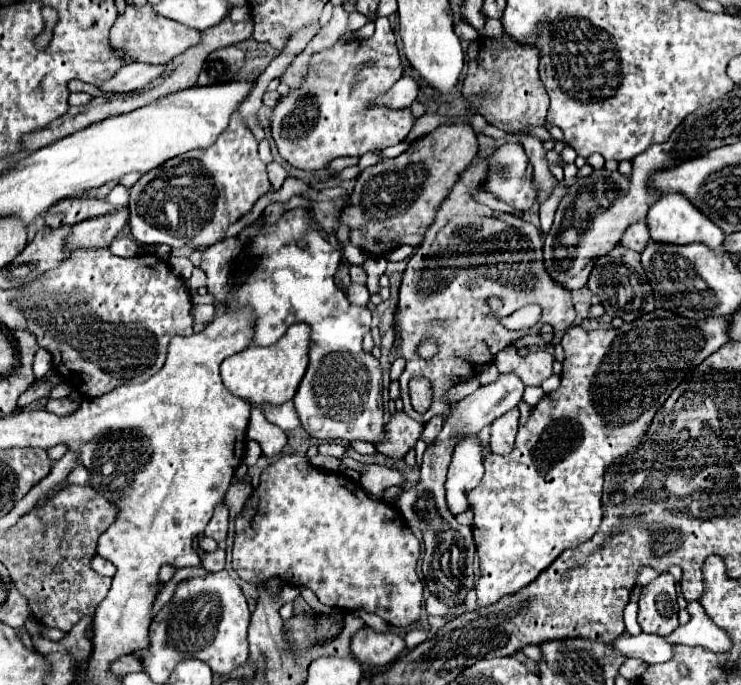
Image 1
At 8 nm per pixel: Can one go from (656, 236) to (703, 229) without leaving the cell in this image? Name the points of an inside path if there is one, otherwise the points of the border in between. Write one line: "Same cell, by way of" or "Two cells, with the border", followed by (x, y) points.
Same cell, by way of (703, 221)

